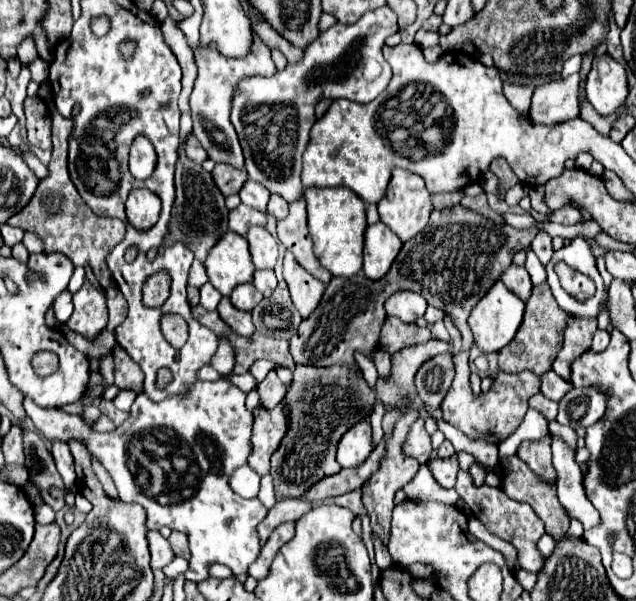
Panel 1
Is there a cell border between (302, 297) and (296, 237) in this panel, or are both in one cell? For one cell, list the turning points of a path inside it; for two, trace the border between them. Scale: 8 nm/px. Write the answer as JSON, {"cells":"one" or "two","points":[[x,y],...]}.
{"cells":"two","points":[[287,249],[294,254],[302,268],[305,268],[314,278],[317,278],[326,285]]}

